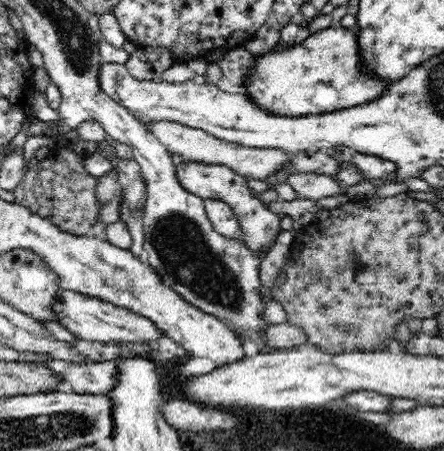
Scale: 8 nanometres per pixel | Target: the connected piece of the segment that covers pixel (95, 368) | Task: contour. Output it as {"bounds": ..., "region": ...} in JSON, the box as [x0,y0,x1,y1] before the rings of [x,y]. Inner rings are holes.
{"bounds":[46,360,118,395],"region":[[[47,360],[46,365],[59,372],[64,378],[63,384],[76,394],[106,395],[115,385],[115,377],[118,376],[116,360],[87,364]]]}

